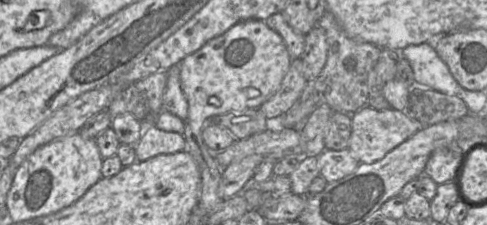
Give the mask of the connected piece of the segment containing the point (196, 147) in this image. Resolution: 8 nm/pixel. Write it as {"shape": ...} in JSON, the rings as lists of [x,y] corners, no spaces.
{"shape":[[[250,20],[235,24],[177,64],[180,66],[181,87],[189,106],[185,120],[184,151],[191,154],[200,171],[201,208],[213,209],[223,201],[219,197],[219,184],[224,169],[215,159],[220,152],[210,150],[202,139],[205,120],[230,111],[259,108],[279,90],[291,61],[282,37],[264,21]]]}

